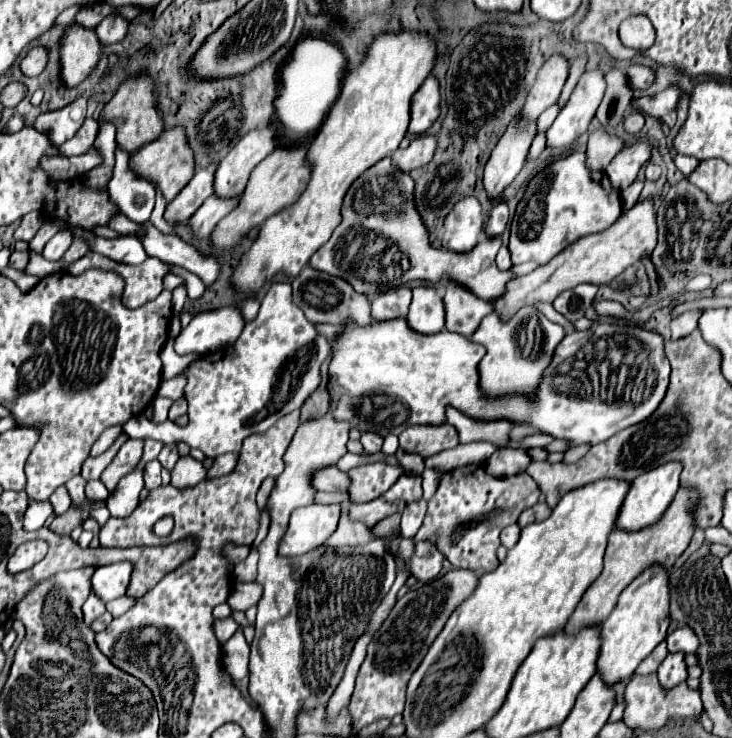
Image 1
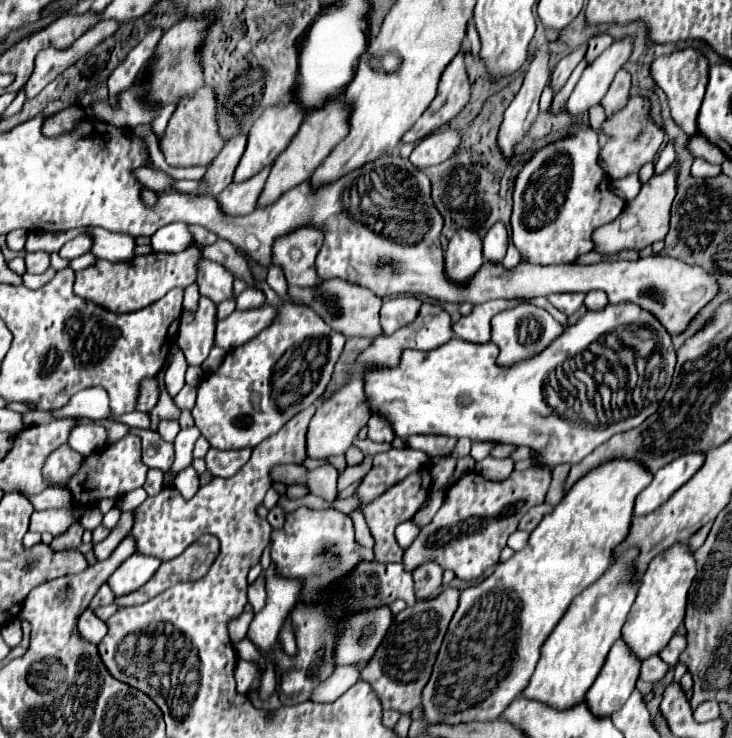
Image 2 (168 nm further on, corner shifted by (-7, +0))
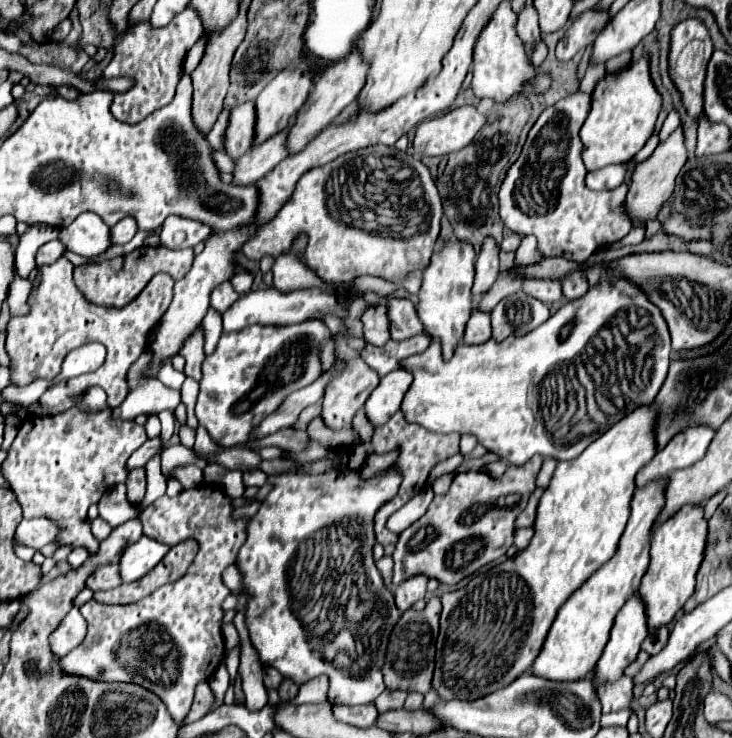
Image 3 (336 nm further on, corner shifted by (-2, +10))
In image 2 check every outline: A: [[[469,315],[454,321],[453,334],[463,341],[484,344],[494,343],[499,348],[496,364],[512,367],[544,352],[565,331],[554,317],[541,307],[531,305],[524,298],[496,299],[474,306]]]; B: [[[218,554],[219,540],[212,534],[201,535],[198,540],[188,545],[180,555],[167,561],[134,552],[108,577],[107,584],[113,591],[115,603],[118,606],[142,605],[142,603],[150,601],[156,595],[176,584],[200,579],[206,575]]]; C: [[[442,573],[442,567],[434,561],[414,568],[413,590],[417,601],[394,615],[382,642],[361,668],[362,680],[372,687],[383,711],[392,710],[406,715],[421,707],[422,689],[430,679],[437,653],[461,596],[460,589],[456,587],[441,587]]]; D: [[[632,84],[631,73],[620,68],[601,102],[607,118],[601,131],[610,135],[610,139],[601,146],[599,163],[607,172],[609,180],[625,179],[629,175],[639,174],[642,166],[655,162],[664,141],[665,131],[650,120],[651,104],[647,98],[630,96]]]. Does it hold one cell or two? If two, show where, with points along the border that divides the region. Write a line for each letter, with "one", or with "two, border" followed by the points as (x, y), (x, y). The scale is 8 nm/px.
A: two, border (527, 302), (501, 310), (490, 320), (491, 341)
B: two, border (162, 561), (142, 586), (128, 595), (115, 598)
C: two, border (442, 589), (434, 596), (417, 599)
D: two, border (631, 97), (622, 109), (607, 118)

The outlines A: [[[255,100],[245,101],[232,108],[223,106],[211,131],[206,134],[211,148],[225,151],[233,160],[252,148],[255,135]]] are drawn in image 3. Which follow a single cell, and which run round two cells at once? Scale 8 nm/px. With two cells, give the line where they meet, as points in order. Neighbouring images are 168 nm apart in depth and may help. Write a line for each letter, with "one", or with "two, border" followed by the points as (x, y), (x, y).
A: two, border (230, 108), (223, 141), (224, 150)

